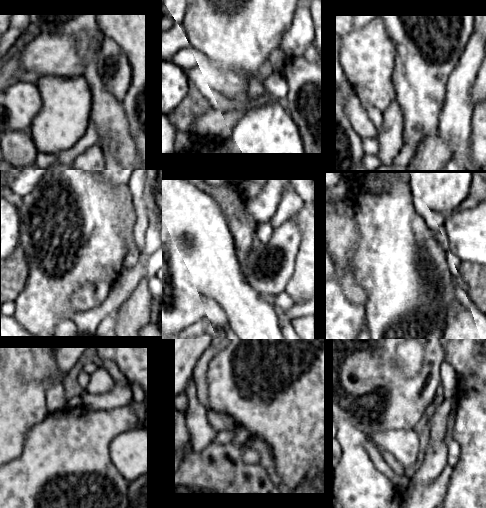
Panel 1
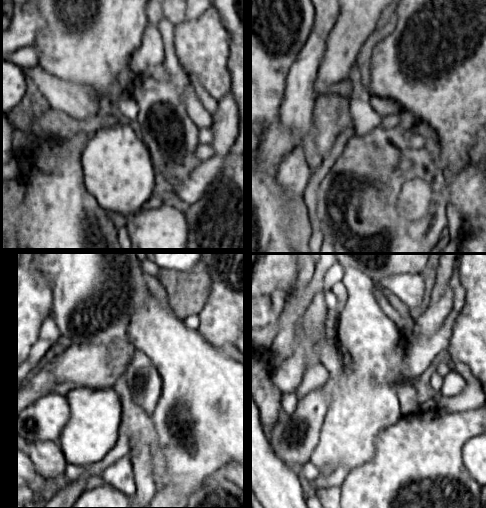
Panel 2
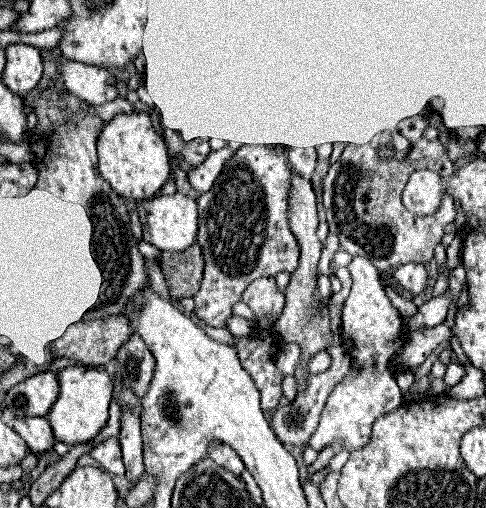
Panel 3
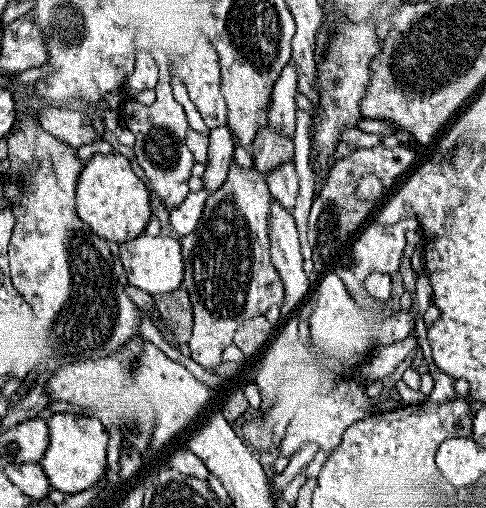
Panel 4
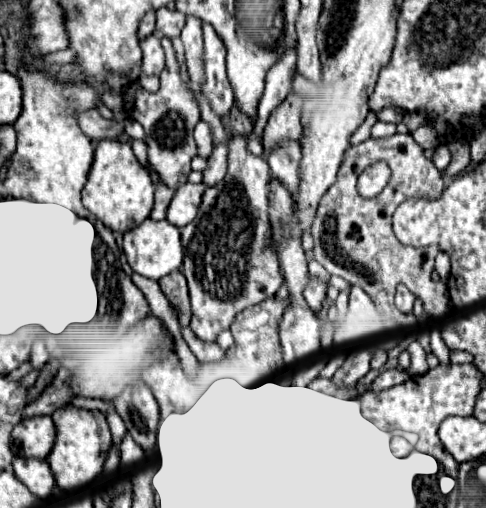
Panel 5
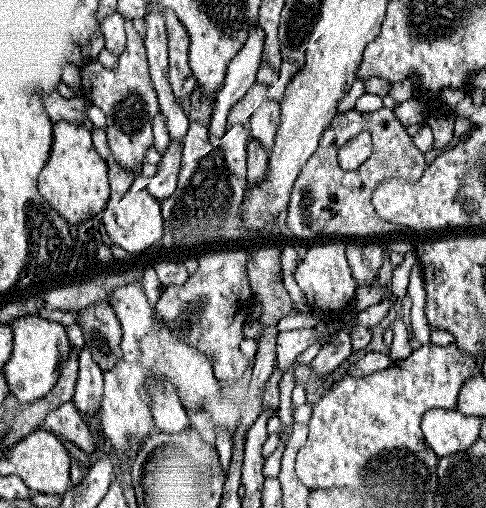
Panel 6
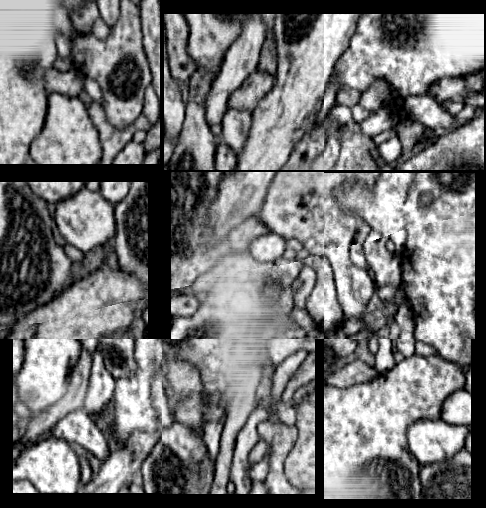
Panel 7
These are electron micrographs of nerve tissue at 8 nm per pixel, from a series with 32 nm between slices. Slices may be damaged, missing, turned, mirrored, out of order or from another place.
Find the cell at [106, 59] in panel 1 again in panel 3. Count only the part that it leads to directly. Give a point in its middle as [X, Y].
[137, 363]

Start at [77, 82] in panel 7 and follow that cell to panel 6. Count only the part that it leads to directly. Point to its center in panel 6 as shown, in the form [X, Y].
[57, 108]

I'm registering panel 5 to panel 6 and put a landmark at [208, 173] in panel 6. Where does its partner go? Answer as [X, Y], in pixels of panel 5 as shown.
[227, 203]

